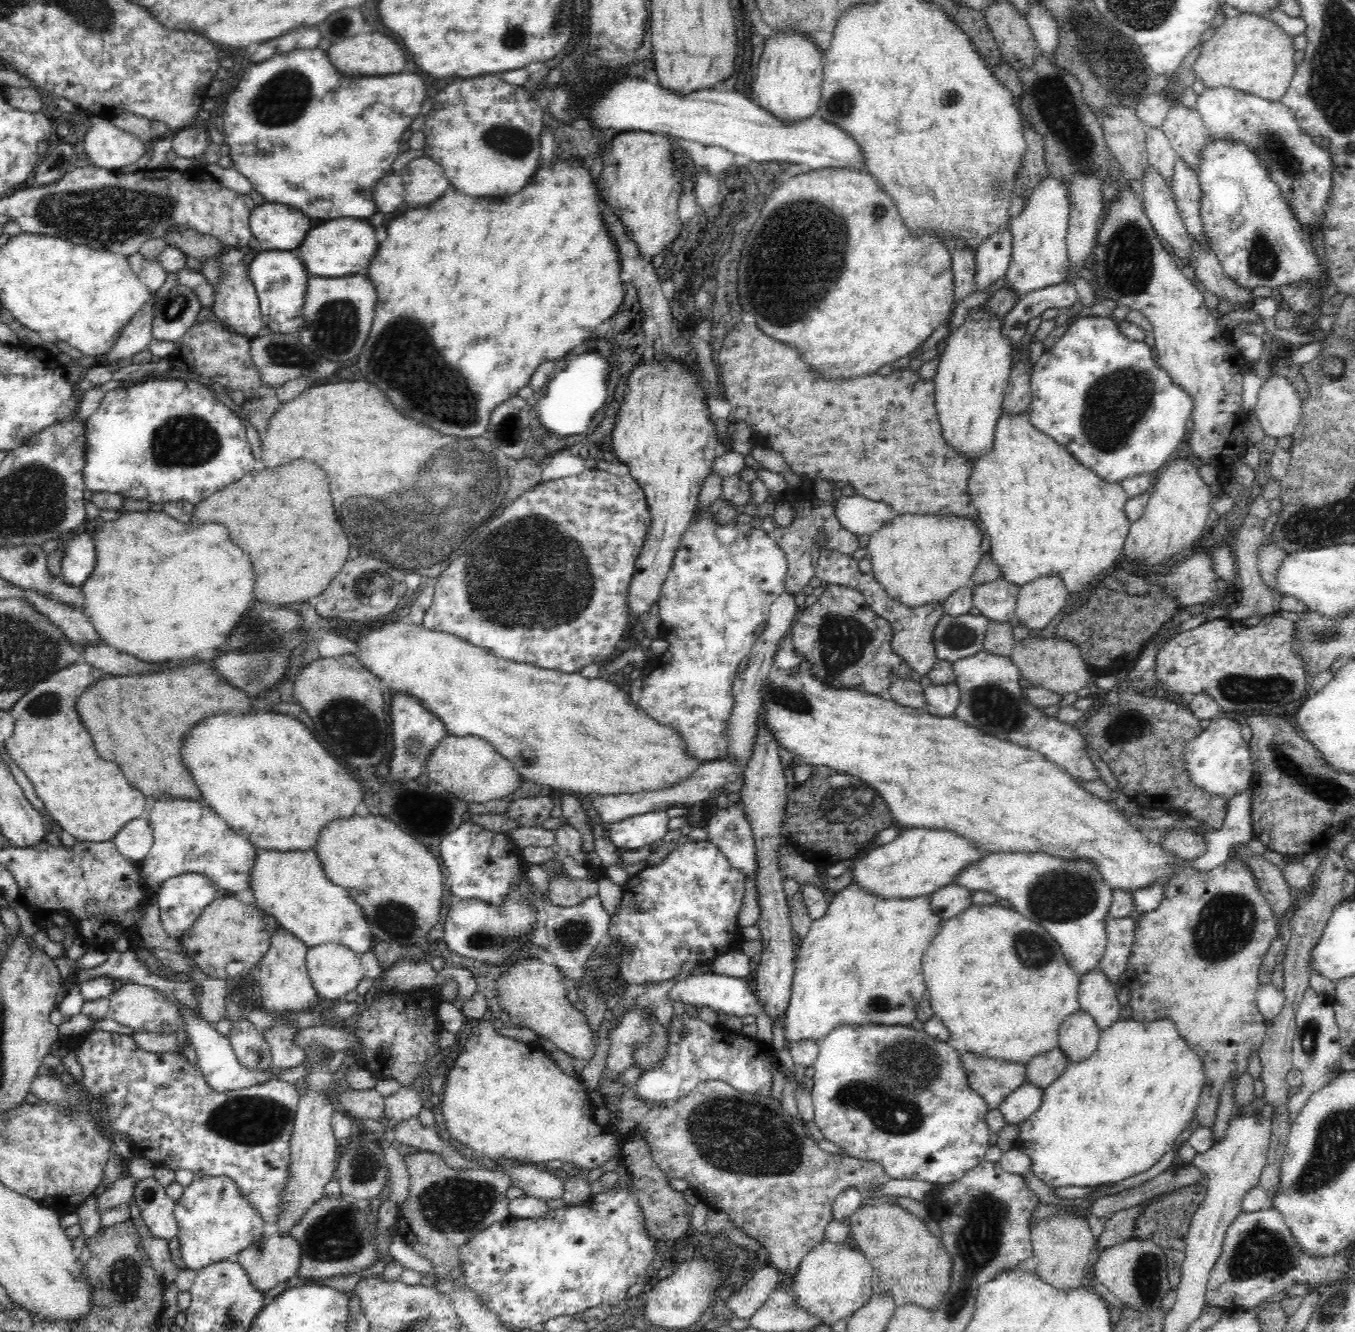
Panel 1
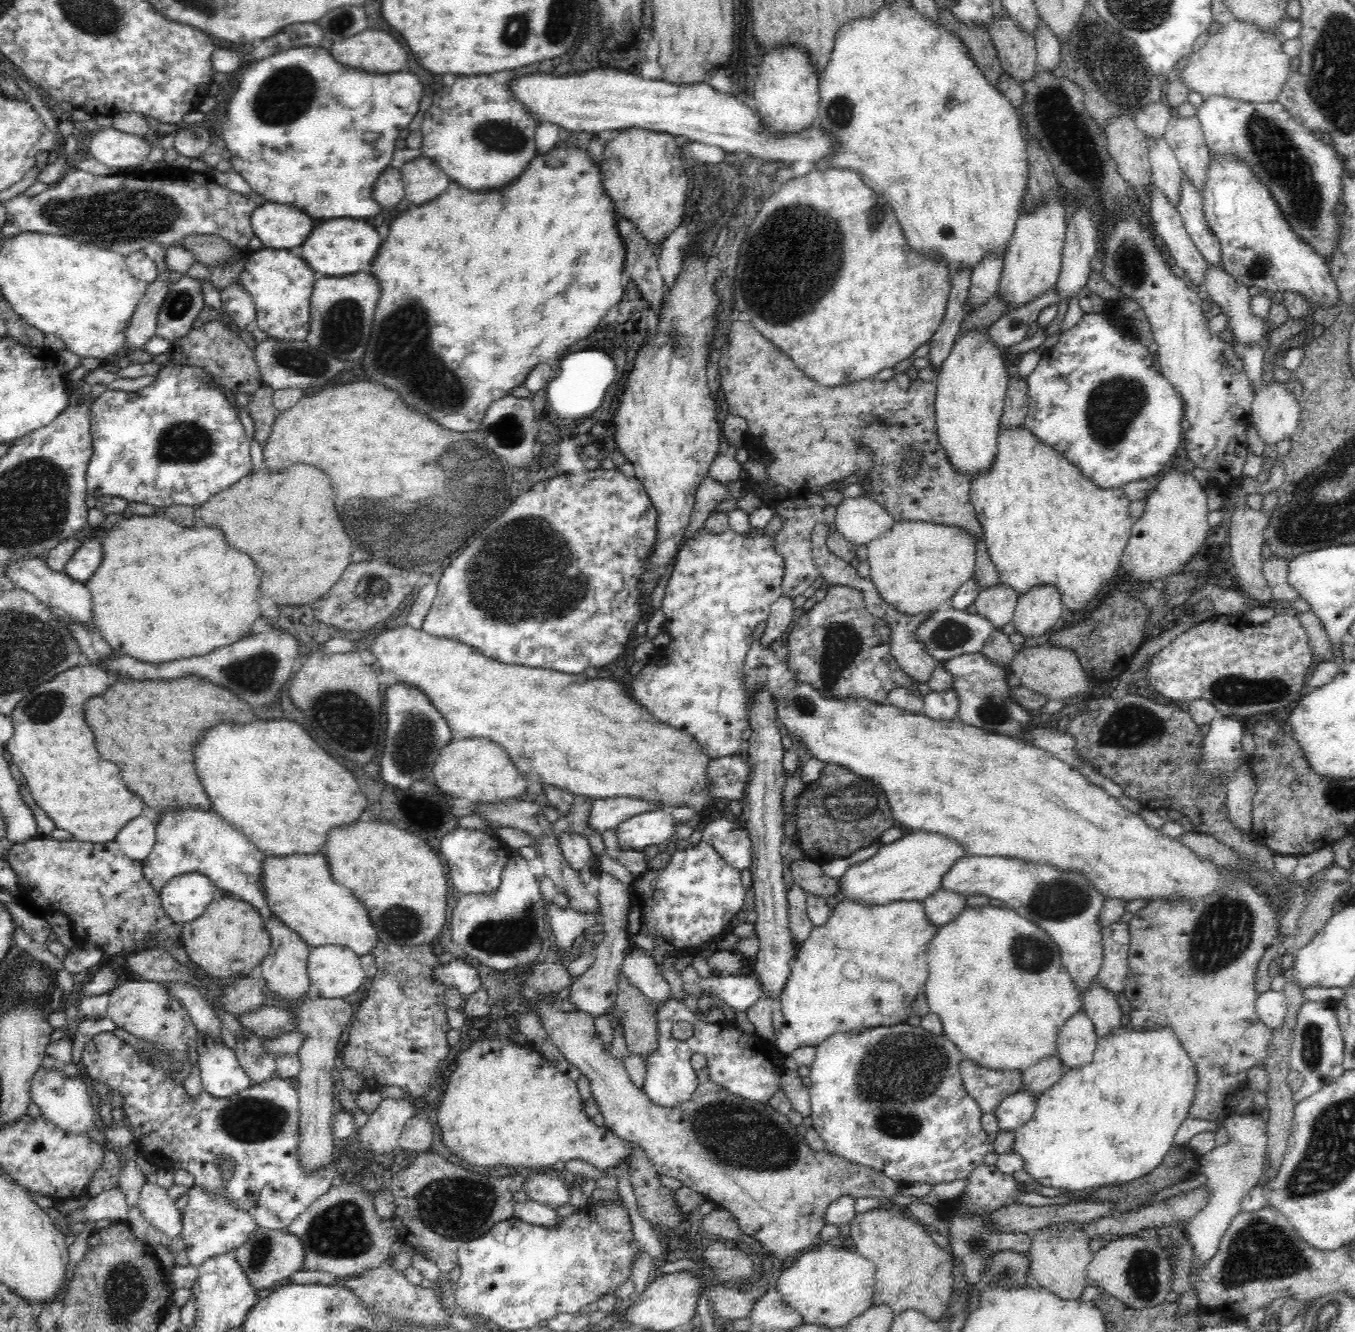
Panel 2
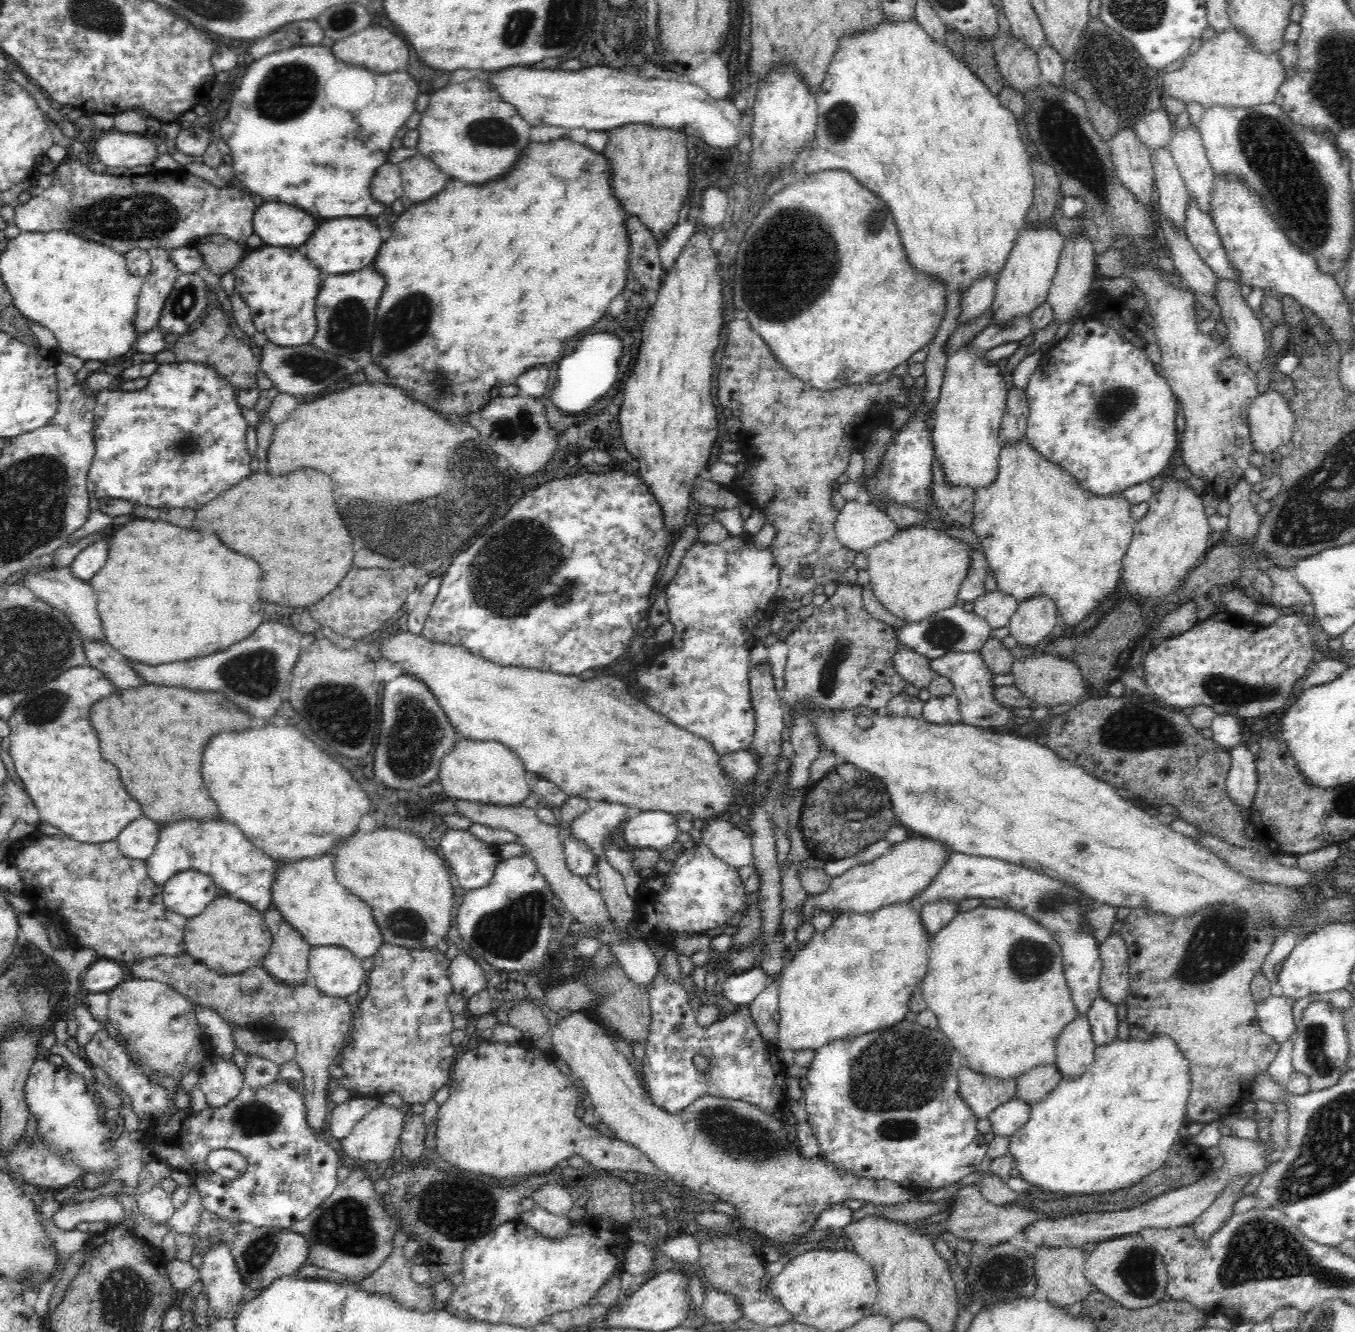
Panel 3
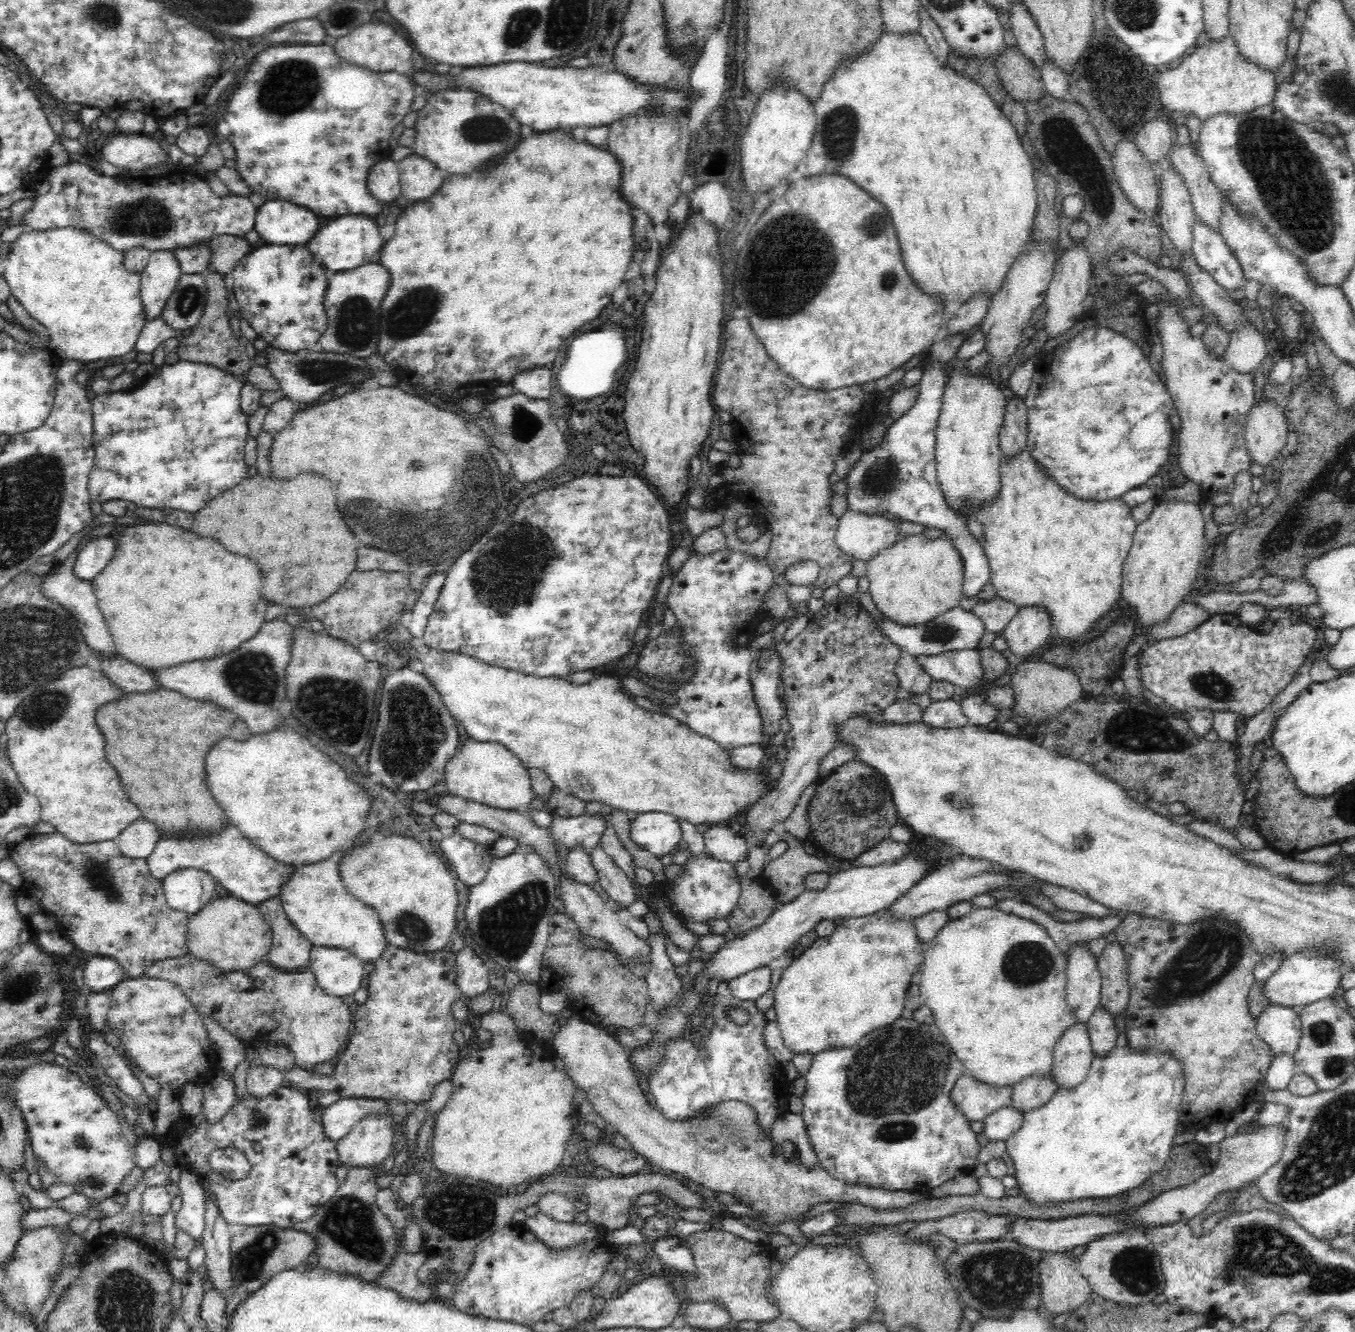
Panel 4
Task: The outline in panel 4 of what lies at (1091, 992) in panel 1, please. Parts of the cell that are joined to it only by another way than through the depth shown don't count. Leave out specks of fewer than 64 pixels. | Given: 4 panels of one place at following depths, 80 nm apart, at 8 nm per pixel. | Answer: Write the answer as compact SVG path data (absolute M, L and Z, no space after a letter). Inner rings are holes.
M1099 1006L1087 1022L1087 1031L1091 1043L1091 1052L1097 1056L1109 1055L1109 1052L1116 1046L1117 1030L1110 1013Z

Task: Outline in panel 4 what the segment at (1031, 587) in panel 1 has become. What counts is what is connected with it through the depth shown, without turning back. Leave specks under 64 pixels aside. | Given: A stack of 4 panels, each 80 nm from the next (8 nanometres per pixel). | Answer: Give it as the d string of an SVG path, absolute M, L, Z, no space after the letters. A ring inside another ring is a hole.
M1044 606L1022 607L1018 614L1000 634L1007 643L1007 649L1017 657L1026 658L1035 650L1048 645L1051 635L1051 616Z

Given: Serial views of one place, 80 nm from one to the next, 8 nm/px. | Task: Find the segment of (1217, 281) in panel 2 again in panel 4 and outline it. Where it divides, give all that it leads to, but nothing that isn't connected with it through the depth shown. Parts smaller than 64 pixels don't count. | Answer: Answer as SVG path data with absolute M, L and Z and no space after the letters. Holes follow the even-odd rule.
M1252 323L1231 332L1230 346L1222 356L1240 374L1252 374L1268 353L1264 337Z

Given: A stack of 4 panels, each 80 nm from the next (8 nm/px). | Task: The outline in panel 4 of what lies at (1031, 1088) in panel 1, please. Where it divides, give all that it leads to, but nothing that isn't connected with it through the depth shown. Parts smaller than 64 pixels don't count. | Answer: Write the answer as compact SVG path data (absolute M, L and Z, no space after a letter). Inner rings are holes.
M1001 1107L982 1121L982 1134L988 1143L1005 1141L1020 1130L1022 1121L1023 1114L1019 1110L1014 1107Z

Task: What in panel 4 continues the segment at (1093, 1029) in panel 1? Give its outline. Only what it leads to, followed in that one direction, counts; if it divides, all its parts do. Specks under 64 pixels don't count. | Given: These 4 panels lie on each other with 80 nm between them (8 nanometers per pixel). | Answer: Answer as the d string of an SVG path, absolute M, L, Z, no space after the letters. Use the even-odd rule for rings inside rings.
M1076 1023L1058 1040L1052 1050L1053 1064L1050 1073L1057 1090L1080 1086L1089 1074L1095 1058L1091 1050L1087 1026L1082 1023Z

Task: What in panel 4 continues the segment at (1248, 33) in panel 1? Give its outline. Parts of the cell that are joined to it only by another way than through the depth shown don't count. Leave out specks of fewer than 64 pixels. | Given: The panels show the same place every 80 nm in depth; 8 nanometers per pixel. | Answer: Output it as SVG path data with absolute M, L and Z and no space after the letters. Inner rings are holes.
M1226 36L1214 42L1209 42L1200 48L1193 48L1181 60L1177 61L1176 68L1166 70L1158 78L1159 100L1164 109L1164 116L1169 118L1172 113L1194 116L1202 124L1205 119L1214 115L1244 115L1257 107L1272 104L1276 93L1275 72L1266 71L1259 67L1259 64L1250 62L1243 55L1239 54L1239 49L1235 45L1232 37Z

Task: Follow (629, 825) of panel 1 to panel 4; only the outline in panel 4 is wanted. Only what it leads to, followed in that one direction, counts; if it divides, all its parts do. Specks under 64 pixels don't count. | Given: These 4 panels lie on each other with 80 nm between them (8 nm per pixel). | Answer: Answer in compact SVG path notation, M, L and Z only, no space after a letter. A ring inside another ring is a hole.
M642 813L637 814L629 828L632 842L640 848L655 854L659 859L666 854L673 855L676 852L678 842L683 839L681 824L675 816L666 813Z

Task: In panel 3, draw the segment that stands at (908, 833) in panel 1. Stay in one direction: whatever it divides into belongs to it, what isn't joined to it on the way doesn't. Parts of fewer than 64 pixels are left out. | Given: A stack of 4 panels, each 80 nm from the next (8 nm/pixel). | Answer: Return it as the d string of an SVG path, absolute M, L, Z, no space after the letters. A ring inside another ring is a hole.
M910 838L894 845L894 850L884 854L878 860L870 864L854 865L840 876L831 877L830 884L822 894L806 894L804 902L794 910L783 910L780 914L780 929L784 937L788 933L797 934L797 928L802 923L810 923L812 917L824 911L834 916L852 911L852 913L869 913L880 907L890 906L896 903L905 904L910 898L919 894L932 882L940 868L944 866L946 858L953 853L952 848L938 839L918 840Z

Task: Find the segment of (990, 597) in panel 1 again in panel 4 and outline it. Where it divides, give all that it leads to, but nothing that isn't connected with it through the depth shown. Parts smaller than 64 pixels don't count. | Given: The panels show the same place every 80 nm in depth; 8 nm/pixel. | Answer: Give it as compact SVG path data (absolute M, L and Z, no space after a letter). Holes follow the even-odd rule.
M996 596L991 601L980 600L972 612L984 624L986 632L1000 635L1019 609L1007 599Z

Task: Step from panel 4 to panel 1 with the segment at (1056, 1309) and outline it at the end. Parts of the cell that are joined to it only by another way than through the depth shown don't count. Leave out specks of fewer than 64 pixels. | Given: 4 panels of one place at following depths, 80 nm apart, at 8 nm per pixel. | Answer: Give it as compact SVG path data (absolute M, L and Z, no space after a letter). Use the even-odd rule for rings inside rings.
M1074 1213L1052 1214L1051 1217L1040 1218L1036 1226L1031 1228L1032 1256L1038 1260L1038 1278L1066 1293L1082 1286L1080 1282L1084 1278L1095 1240L1089 1227L1091 1222Z

